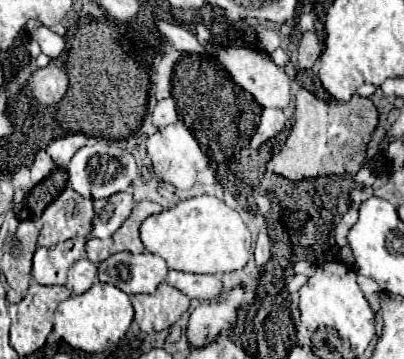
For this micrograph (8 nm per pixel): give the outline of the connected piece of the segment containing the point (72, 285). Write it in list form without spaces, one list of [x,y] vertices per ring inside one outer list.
[[[78,259],[78,263],[74,263],[74,267],[70,267],[68,271],[66,287],[74,295],[82,295],[94,285],[94,281],[96,281],[96,265],[88,259]]]

